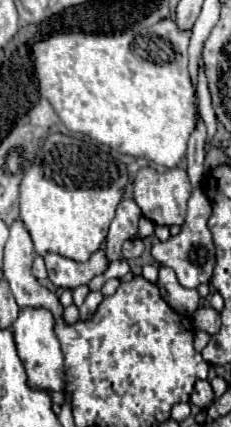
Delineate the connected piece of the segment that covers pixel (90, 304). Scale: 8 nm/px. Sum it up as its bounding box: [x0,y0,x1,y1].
[79,292,103,320]

